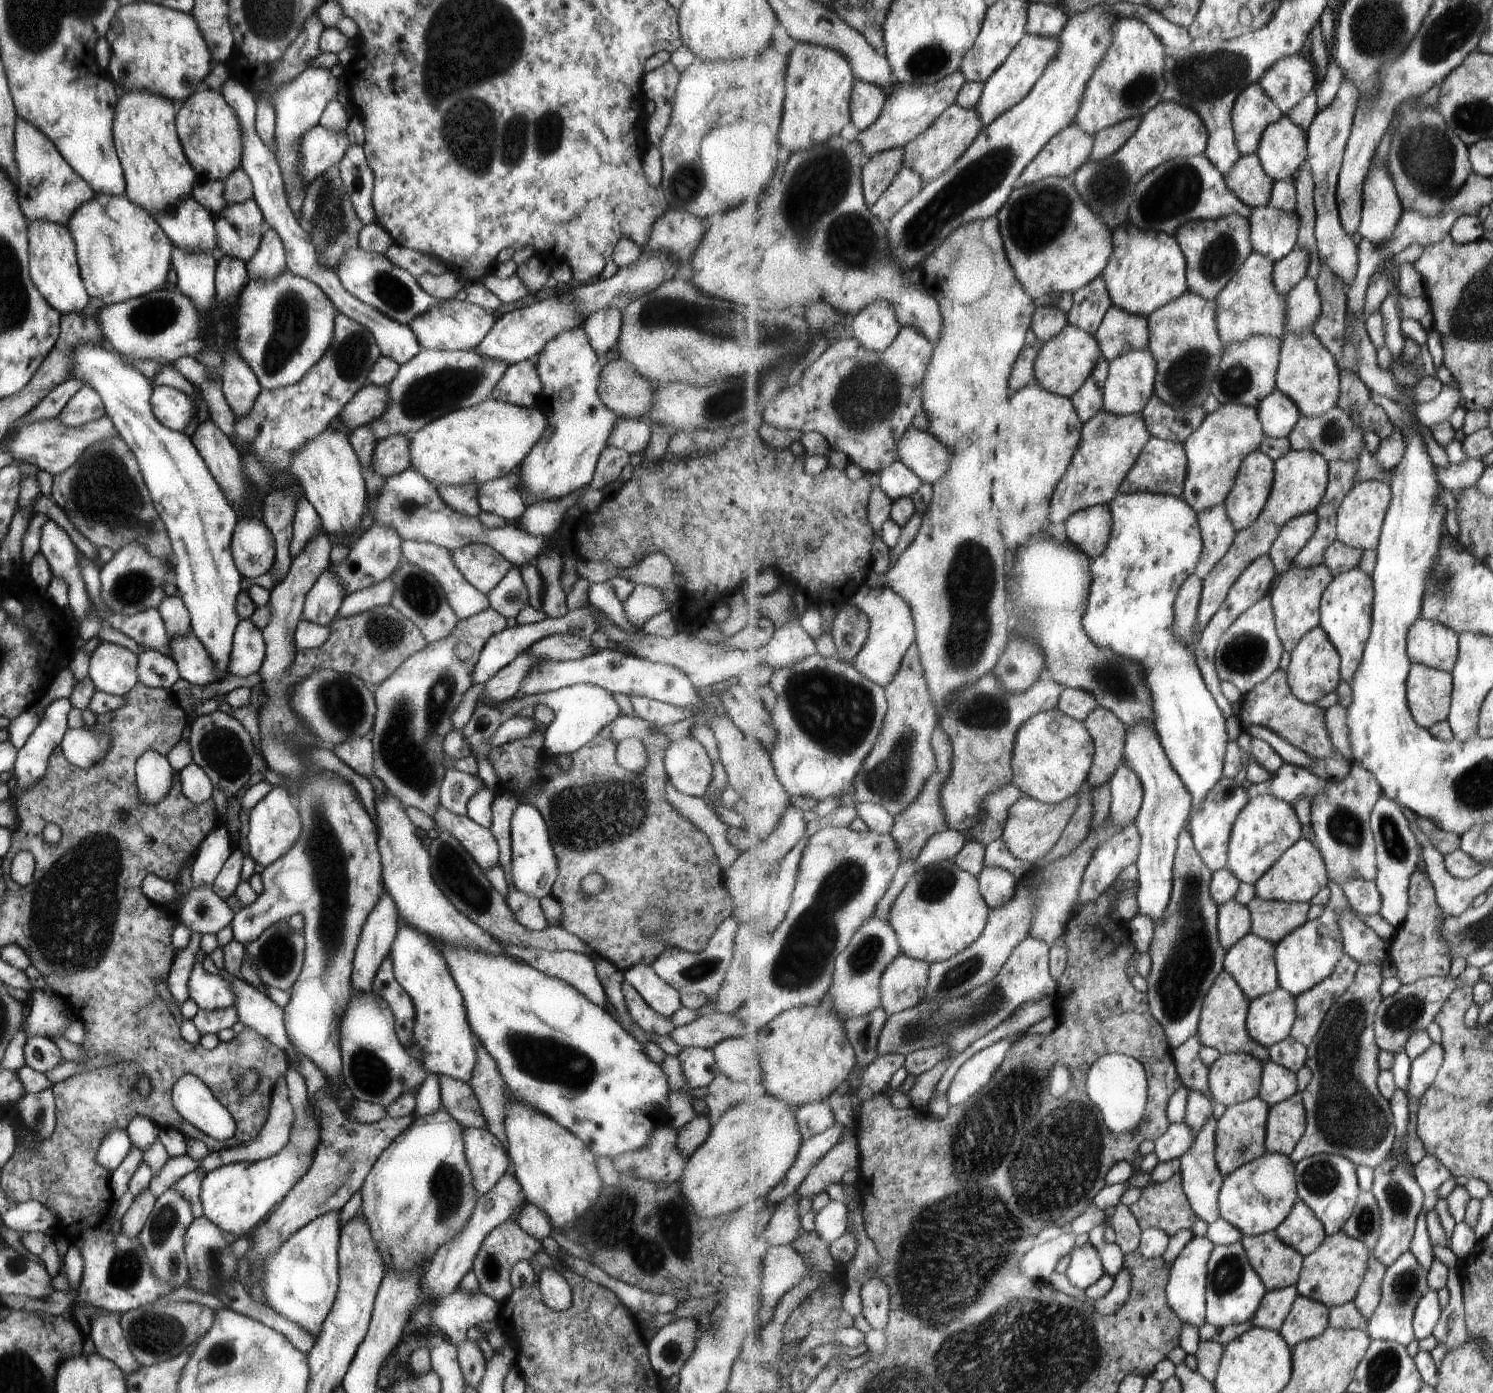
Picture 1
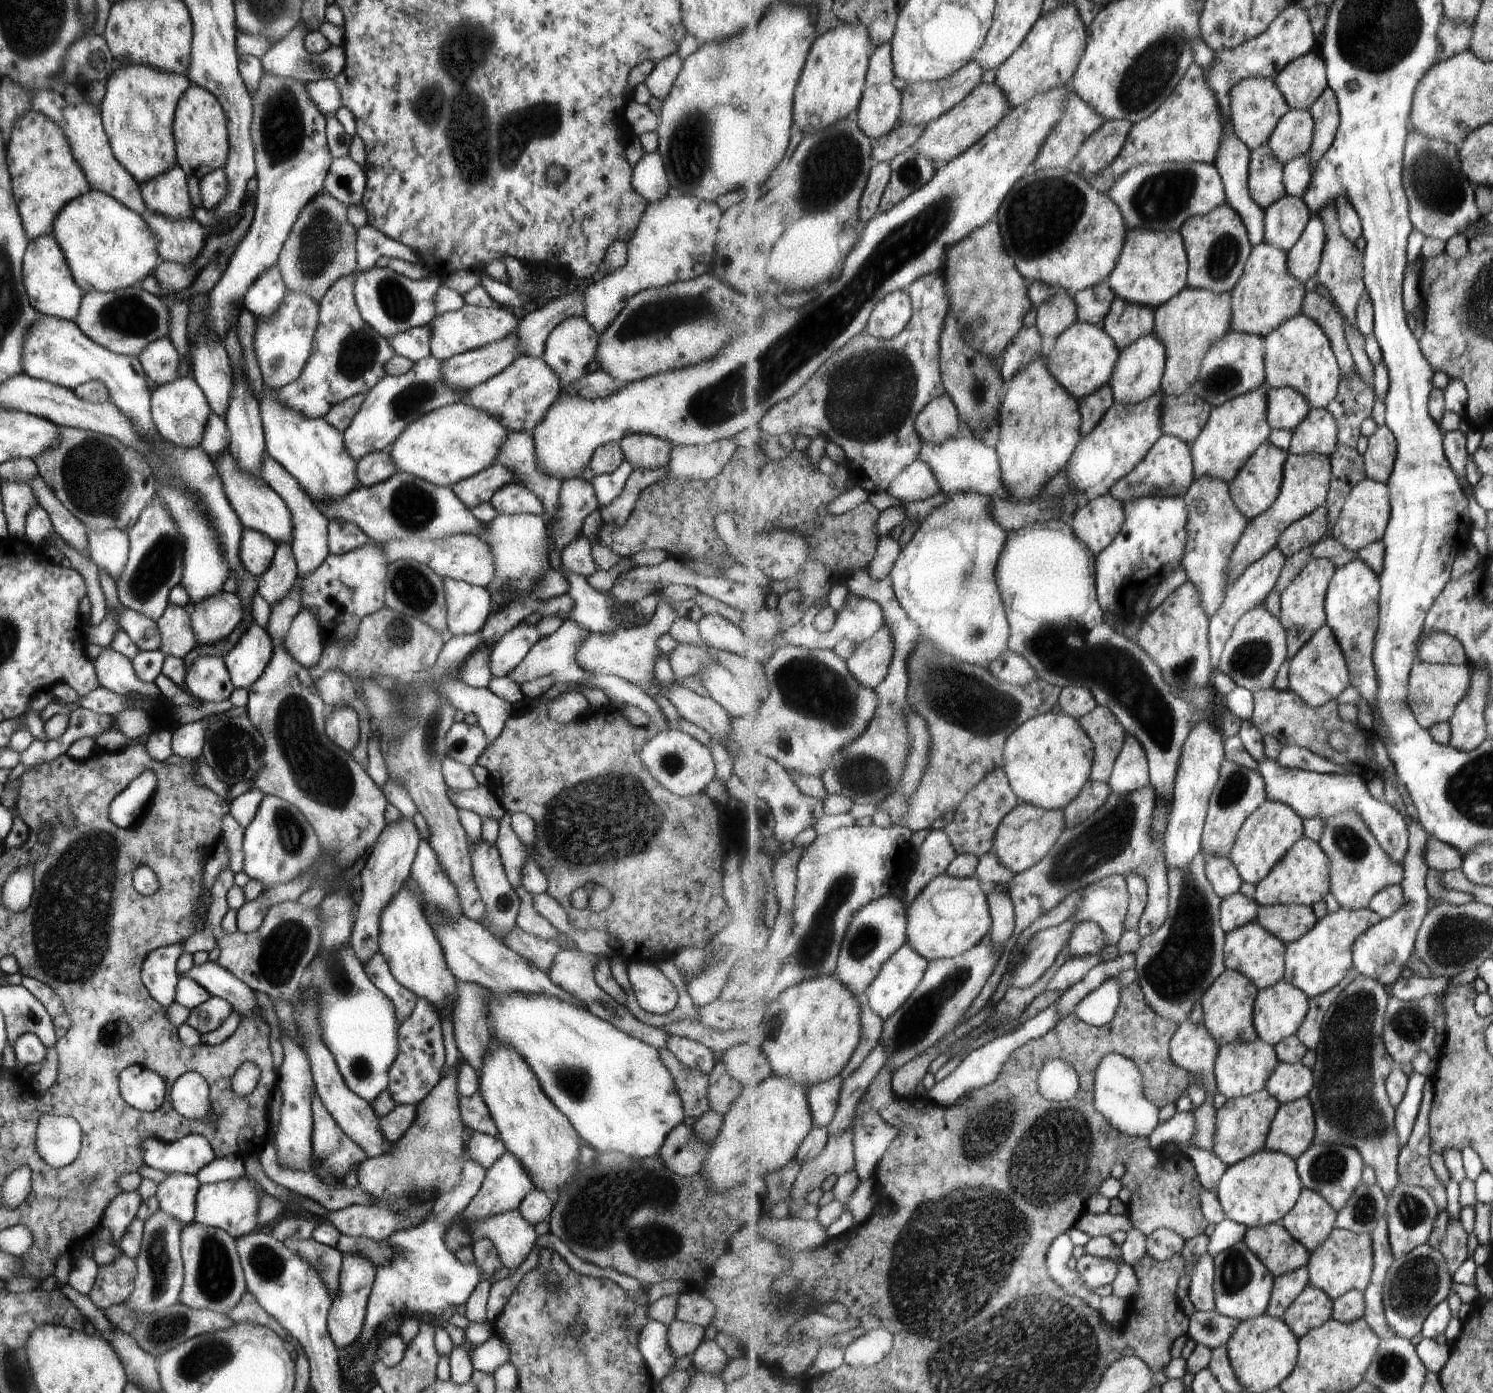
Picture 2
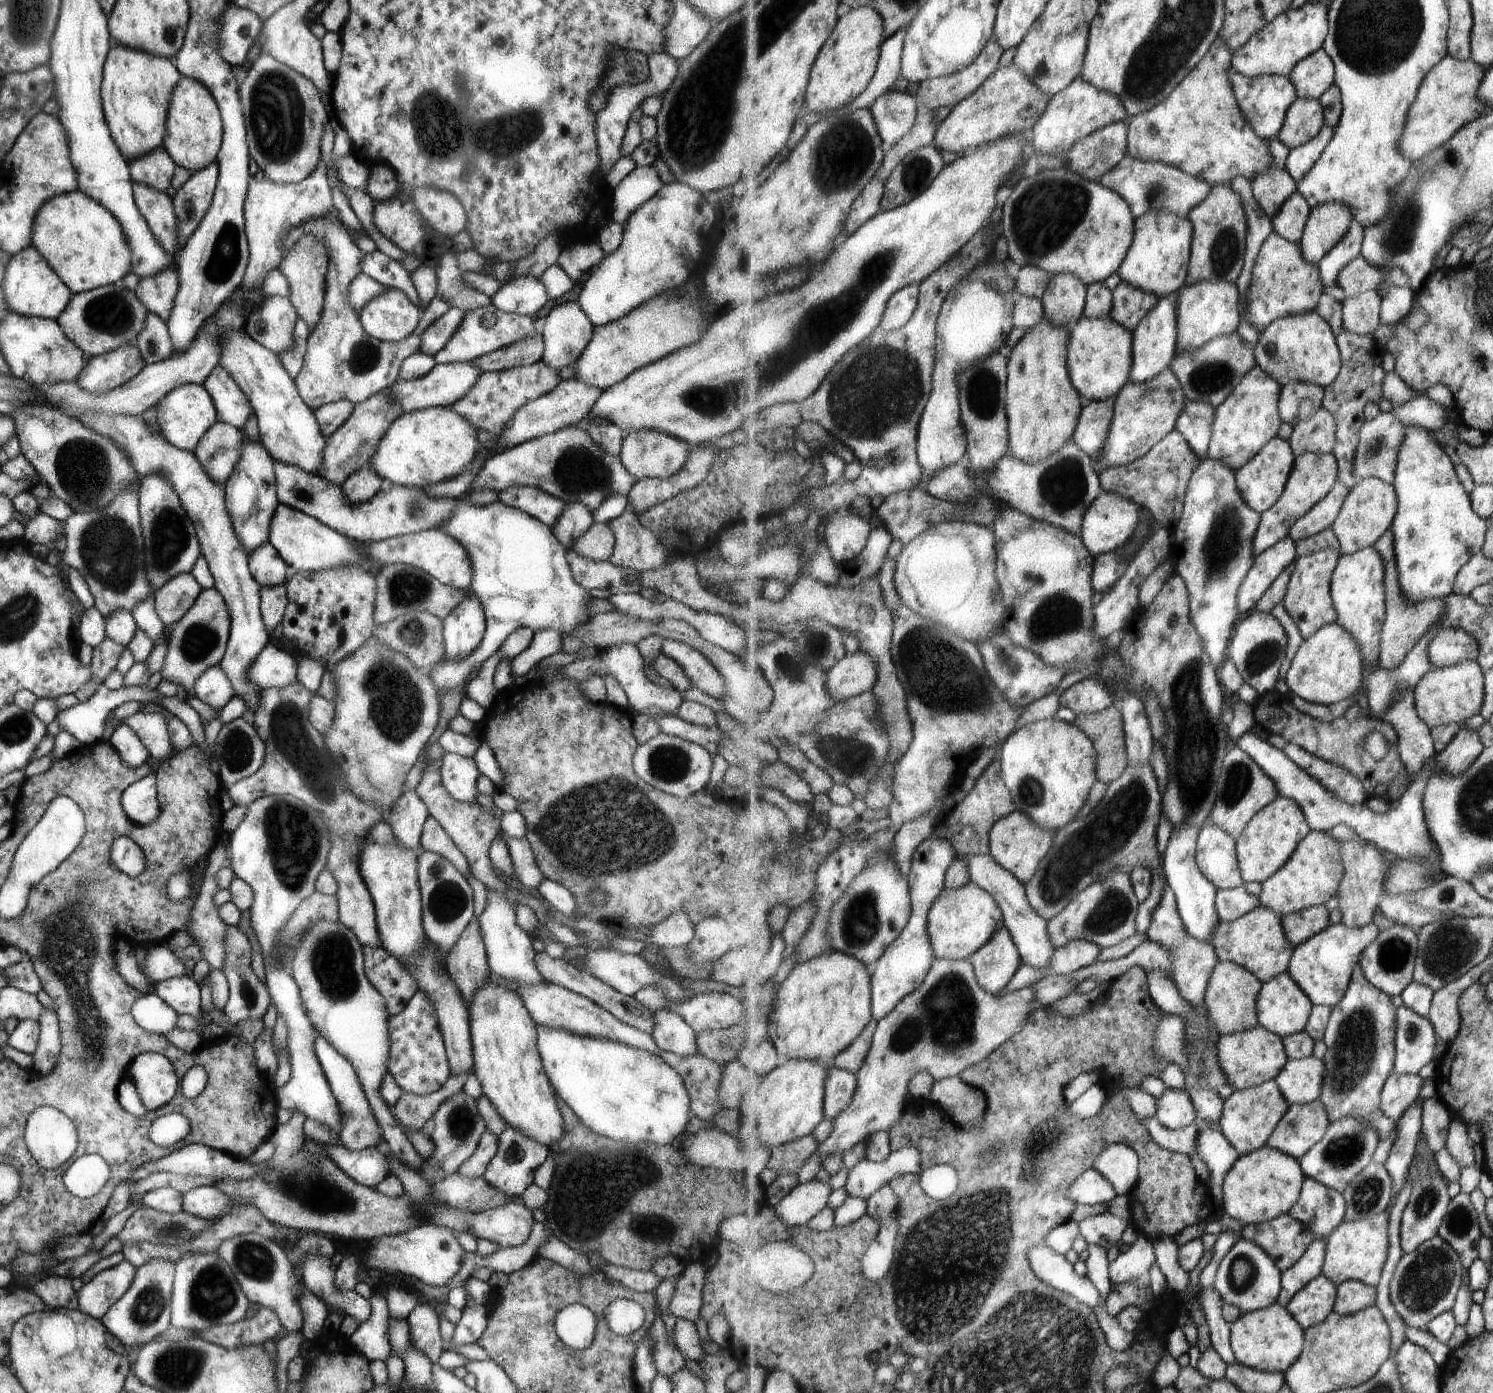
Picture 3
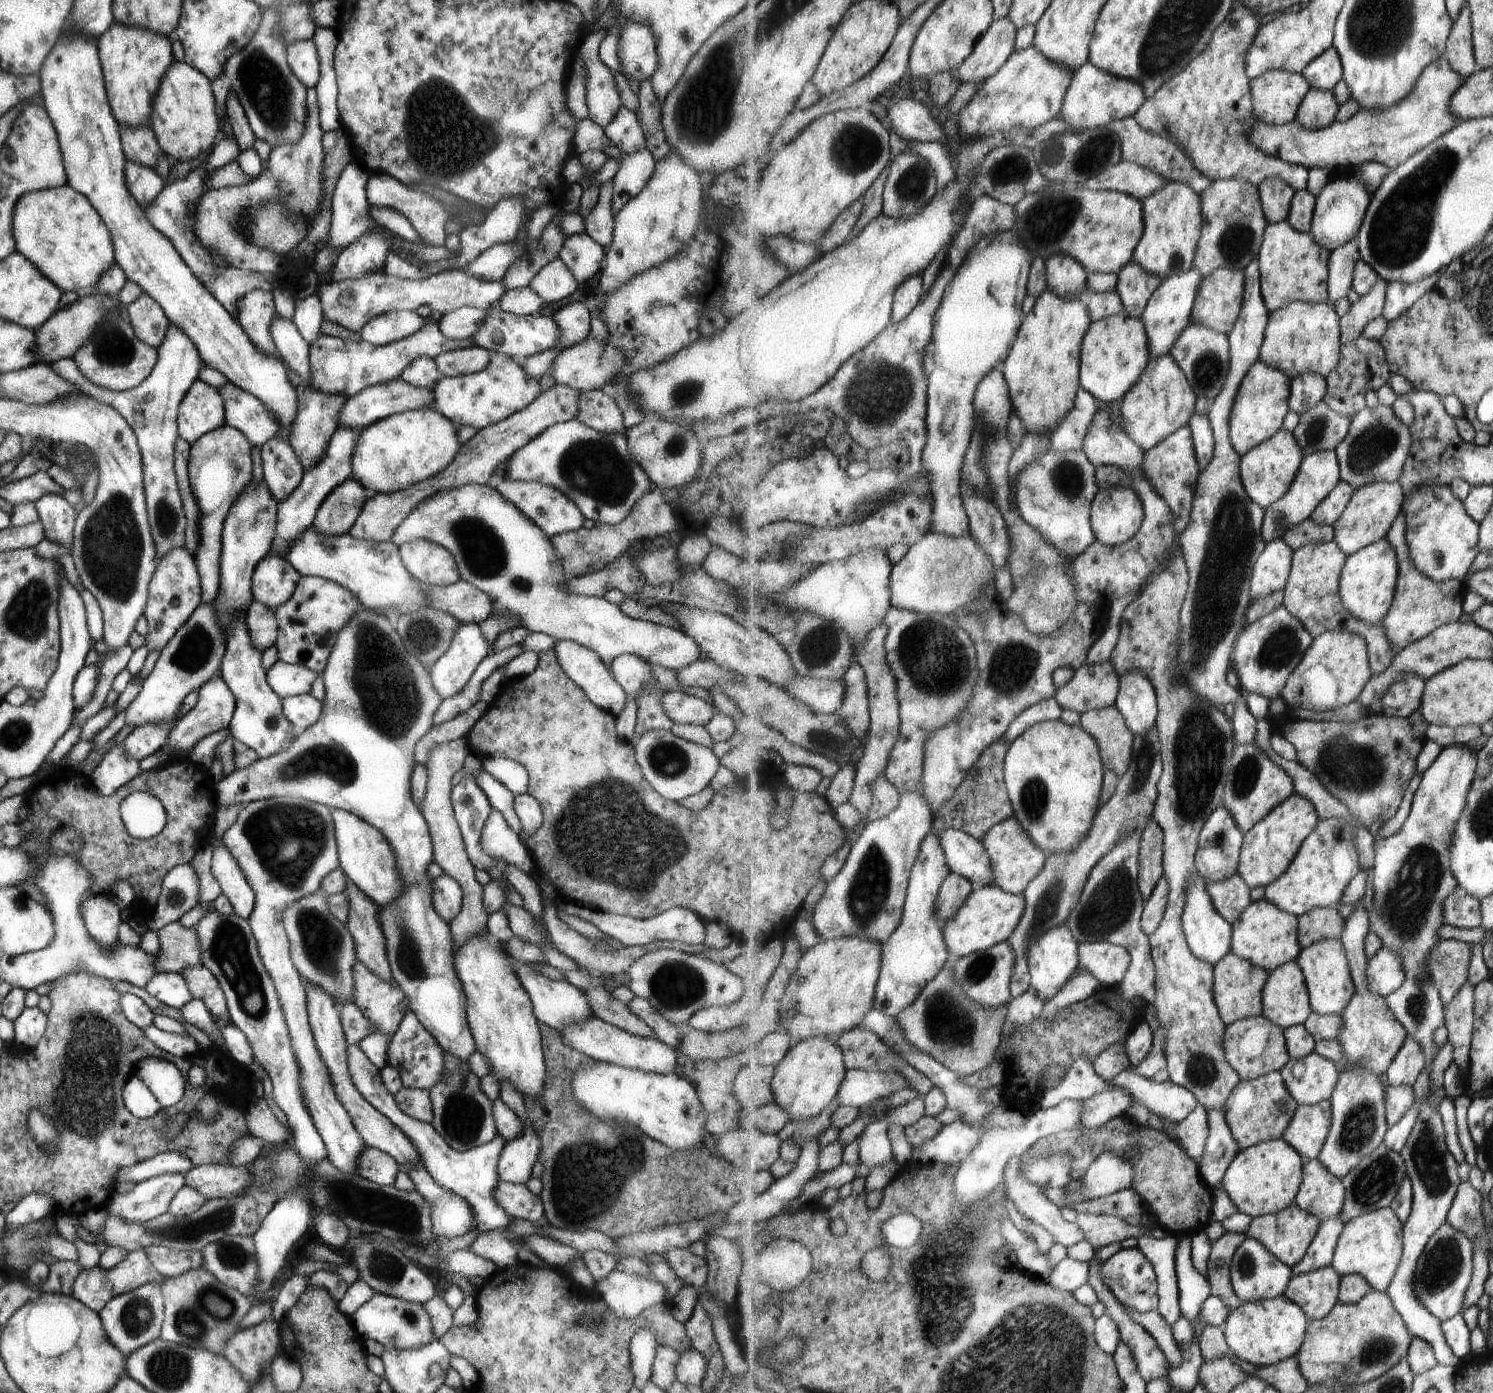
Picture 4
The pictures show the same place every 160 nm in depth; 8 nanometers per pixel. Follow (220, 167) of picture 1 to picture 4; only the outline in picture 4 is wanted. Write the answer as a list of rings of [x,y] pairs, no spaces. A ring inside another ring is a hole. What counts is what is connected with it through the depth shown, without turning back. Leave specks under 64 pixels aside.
[[[173,60],[151,99],[149,124],[167,158],[185,162],[207,153],[218,139],[218,114],[210,80],[182,60]]]

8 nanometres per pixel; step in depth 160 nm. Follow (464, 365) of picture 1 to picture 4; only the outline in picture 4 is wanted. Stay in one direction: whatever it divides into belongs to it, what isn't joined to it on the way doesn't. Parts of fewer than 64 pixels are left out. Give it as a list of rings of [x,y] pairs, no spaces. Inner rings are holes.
[[[337,427],[325,447],[324,457],[316,465],[306,468],[297,488],[288,497],[285,497],[278,503],[273,540],[270,542],[269,554],[282,557],[286,553],[288,546],[294,541],[294,538],[297,538],[306,526],[312,524],[319,505],[329,492],[345,479],[349,479],[352,476],[350,458],[357,437],[362,430],[358,428]]]

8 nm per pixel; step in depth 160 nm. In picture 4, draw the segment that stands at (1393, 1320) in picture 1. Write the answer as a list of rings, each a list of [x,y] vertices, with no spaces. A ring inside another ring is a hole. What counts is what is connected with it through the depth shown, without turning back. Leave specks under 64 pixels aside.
[[[1446,1222],[1429,1239],[1416,1268],[1417,1298],[1443,1322],[1463,1312],[1465,1293],[1472,1285],[1475,1254],[1472,1242],[1451,1223]]]

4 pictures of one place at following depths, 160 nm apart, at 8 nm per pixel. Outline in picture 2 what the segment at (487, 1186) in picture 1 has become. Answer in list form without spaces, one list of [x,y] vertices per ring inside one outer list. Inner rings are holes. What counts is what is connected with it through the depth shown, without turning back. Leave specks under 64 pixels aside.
[[[471,1131],[465,1142],[466,1158],[487,1170],[503,1153],[504,1144],[498,1137]]]

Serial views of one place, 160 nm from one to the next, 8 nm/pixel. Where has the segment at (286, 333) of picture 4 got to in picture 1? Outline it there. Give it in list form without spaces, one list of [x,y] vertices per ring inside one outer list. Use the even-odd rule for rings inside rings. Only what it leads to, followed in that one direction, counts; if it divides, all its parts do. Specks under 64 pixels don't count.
[[[265,226],[257,252],[245,262],[248,280],[273,280],[287,269],[283,246],[279,236]]]

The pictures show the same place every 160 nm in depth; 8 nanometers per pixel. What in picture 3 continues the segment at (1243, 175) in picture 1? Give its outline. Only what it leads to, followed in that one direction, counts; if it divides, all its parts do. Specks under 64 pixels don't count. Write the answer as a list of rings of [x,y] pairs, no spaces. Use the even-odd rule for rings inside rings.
[[[1277,137],[1269,140],[1269,144],[1271,144],[1273,166],[1251,181],[1257,202],[1260,202],[1261,208],[1271,218],[1275,218],[1285,202],[1297,192],[1298,184],[1285,167],[1290,148]]]

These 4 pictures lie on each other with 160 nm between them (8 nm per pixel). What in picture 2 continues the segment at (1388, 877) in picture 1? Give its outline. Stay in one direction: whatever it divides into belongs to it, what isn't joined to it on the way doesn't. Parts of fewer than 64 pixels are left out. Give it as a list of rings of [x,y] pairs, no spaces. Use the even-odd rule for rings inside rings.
[[[1266,758],[1264,763],[1260,763],[1258,768],[1267,786],[1269,801],[1284,802],[1292,806],[1303,818],[1319,817],[1323,820],[1336,817],[1345,809],[1355,809],[1367,823],[1367,826],[1373,831],[1375,838],[1377,838],[1381,846],[1388,852],[1388,855],[1396,863],[1402,864],[1405,860],[1405,855],[1410,847],[1410,834],[1407,822],[1405,822],[1403,816],[1393,806],[1385,803],[1384,800],[1376,800],[1371,796],[1371,792],[1367,789],[1367,783],[1360,777],[1360,774],[1354,775],[1347,773],[1340,775],[1310,771],[1302,768],[1287,769],[1286,767],[1281,767],[1278,761],[1271,761],[1269,758]]]

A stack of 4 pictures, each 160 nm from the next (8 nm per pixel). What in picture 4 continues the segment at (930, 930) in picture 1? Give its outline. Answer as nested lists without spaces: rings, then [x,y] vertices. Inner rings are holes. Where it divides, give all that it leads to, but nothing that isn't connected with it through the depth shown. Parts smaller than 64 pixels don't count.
[[[993,885],[975,887],[960,910],[941,928],[952,959],[969,956],[1008,941],[1024,916],[1025,907],[1024,895],[1014,895]]]

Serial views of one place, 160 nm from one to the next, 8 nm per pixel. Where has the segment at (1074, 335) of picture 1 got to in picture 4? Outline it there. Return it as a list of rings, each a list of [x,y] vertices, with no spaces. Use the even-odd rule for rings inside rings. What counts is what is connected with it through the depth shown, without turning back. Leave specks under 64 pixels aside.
[[[1123,312],[1093,321],[1081,347],[1080,383],[1101,404],[1115,404],[1140,381],[1151,358],[1147,327],[1141,319]]]

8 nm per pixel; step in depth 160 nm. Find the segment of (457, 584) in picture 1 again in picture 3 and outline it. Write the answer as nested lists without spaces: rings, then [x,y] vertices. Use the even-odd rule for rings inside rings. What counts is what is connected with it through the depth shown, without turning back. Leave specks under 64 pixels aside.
[[[467,593],[442,619],[443,661],[465,658],[479,644],[485,630],[484,610],[475,593]]]

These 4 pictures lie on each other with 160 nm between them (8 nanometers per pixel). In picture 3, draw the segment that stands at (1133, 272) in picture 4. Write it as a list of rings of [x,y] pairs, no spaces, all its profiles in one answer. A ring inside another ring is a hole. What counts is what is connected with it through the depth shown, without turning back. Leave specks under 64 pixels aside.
[[[1123,281],[1114,290],[1114,307],[1110,317],[1127,330],[1134,332],[1145,316],[1154,311],[1159,301],[1157,295]]]

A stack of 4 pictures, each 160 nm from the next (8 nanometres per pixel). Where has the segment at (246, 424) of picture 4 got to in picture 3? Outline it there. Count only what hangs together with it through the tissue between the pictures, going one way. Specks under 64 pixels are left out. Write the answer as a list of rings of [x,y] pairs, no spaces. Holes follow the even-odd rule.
[[[215,365],[201,384],[209,393],[216,410],[216,420],[241,430],[251,412],[248,398],[242,393],[230,374]]]

